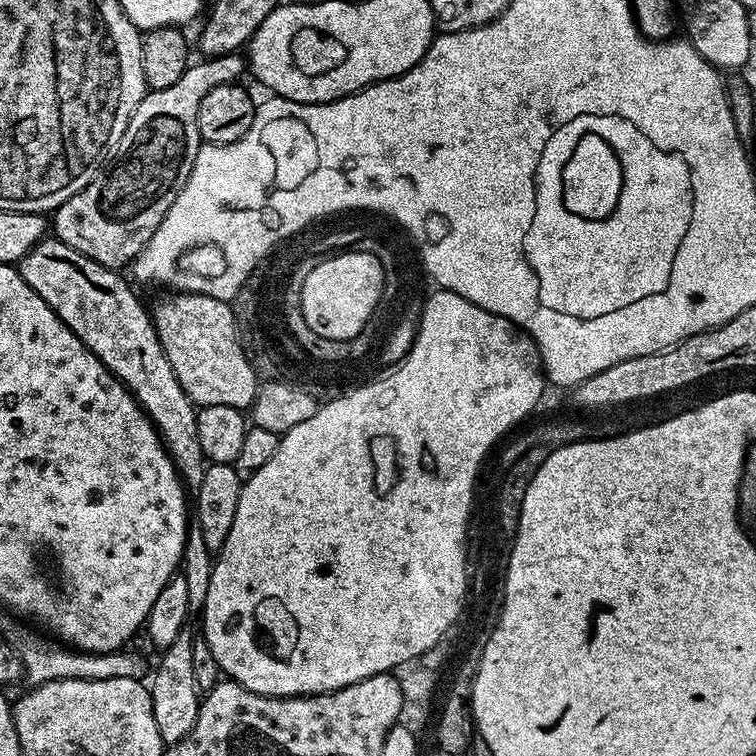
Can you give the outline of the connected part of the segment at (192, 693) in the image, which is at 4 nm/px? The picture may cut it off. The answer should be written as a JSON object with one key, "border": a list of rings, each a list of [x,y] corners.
{"border":[[[192,526],[188,529],[188,537],[184,543],[184,559],[182,561],[182,578],[186,582],[186,590],[189,591],[189,609],[187,620],[179,631],[178,637],[171,643],[170,647],[161,653],[161,660],[153,669],[150,681],[149,692],[152,705],[154,706],[154,718],[158,724],[160,737],[165,745],[176,744],[185,737],[197,721],[197,712],[200,709],[200,691],[194,677],[194,665],[191,658],[193,642],[196,639],[194,626],[198,624],[199,618],[203,615],[204,599],[210,586],[212,577],[212,566],[214,554],[206,546],[202,538],[200,527]]]}

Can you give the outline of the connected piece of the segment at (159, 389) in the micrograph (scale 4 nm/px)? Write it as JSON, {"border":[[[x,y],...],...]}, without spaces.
{"border":[[[55,238],[39,240],[20,259],[18,271],[21,278],[32,287],[34,294],[43,298],[46,306],[50,306],[50,310],[58,314],[60,321],[128,387],[144,413],[156,425],[156,431],[160,433],[168,455],[176,463],[176,471],[180,473],[181,480],[189,489],[195,490],[202,482],[202,474],[206,467],[202,445],[198,442],[197,405],[193,404],[186,390],[182,390],[178,378],[174,378],[174,370],[162,350],[162,342],[158,338],[155,326],[152,325],[149,309],[146,304],[144,308],[143,302],[136,297],[135,290],[120,277],[123,275],[86,258],[86,254],[78,254],[78,250],[66,246]]]}

